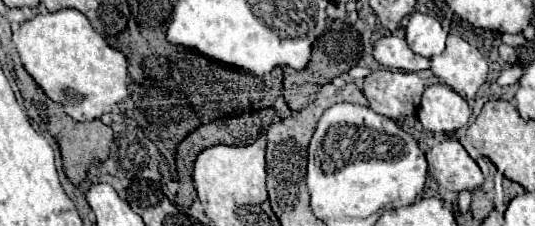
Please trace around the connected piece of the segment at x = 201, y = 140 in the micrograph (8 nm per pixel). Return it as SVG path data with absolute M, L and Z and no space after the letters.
M245 113L245 115L239 115L239 117L227 117L227 119L219 119L219 121L213 121L213 123L207 123L207 125L201 125L199 129L195 129L191 135L187 135L179 149L177 149L177 171L179 171L179 193L177 193L177 205L181 207L189 207L197 193L195 193L195 185L193 185L193 163L197 159L197 155L207 149L207 147L213 147L213 145L247 145L247 143L253 143L257 137L259 137L259 129L257 125L253 123L251 115Z

